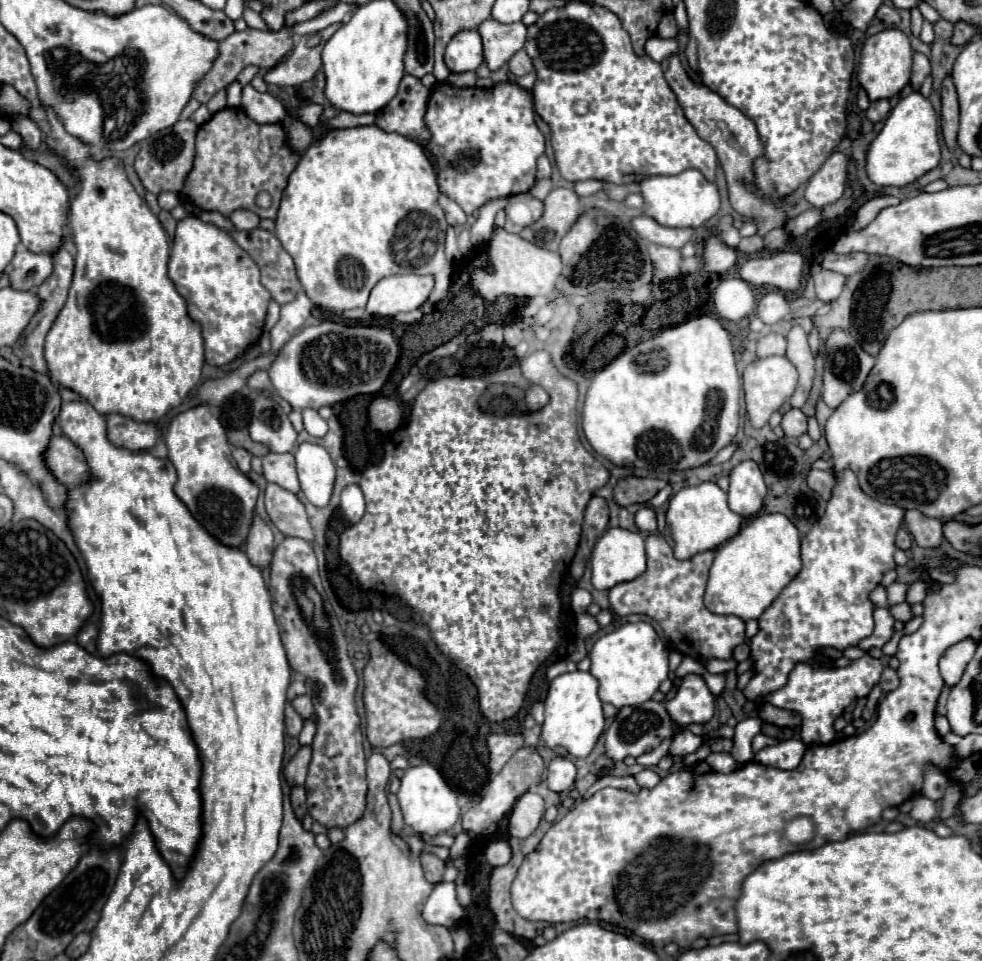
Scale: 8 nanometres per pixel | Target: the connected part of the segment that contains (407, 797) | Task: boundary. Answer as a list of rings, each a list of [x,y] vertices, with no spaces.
[[[421,763],[417,767],[407,769],[407,773],[401,779],[401,789],[397,793],[397,799],[403,811],[405,823],[413,827],[417,833],[427,835],[427,837],[447,833],[449,829],[453,829],[453,825],[461,817],[459,791],[453,789],[431,763]]]

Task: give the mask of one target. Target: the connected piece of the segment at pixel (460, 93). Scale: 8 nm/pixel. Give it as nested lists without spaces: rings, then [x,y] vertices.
[[[439,83],[431,89],[425,123],[433,135],[429,147],[439,159],[437,183],[467,215],[491,199],[525,193],[533,187],[535,161],[545,153],[545,137],[535,125],[531,97],[519,85],[461,89]]]

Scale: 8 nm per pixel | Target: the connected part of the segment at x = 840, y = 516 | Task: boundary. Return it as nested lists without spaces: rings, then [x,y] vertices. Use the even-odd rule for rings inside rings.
[[[851,469],[845,475],[837,477],[837,485],[827,503],[825,517],[813,525],[813,529],[801,539],[801,559],[803,569],[797,577],[781,591],[773,605],[759,617],[759,631],[749,641],[751,661],[755,675],[743,689],[743,695],[749,701],[759,701],[761,697],[781,689],[789,681],[789,673],[797,663],[817,663],[817,655],[825,647],[847,649],[859,645],[861,639],[873,633],[873,611],[875,605],[869,599],[869,593],[881,583],[883,575],[889,569],[895,569],[895,533],[903,523],[903,509],[895,505],[879,503],[877,499],[865,495],[857,483],[857,477]]]

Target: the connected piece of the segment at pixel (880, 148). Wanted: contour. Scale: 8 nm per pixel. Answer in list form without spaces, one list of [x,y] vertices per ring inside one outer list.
[[[921,93],[901,97],[891,115],[887,117],[879,135],[871,141],[865,157],[867,177],[879,187],[905,187],[917,181],[927,171],[939,165],[939,141],[937,141],[937,115],[929,99]]]

